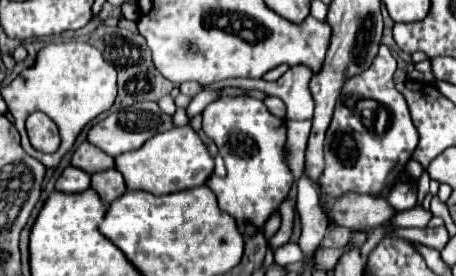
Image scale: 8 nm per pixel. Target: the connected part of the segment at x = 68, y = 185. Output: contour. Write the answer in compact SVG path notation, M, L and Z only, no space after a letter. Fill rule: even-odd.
M69 166L63 170L63 174L59 176L55 188L61 190L61 192L67 192L67 194L73 194L73 192L83 192L91 186L91 174L81 170L81 168L75 168L75 166Z

